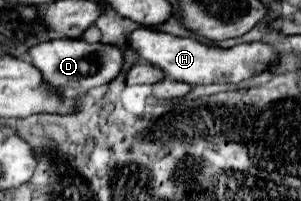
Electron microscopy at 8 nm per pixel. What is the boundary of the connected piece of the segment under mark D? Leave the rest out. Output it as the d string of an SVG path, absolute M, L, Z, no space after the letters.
M58 38L52 42L44 42L44 44L34 46L28 54L32 56L34 66L42 72L44 80L50 82L52 86L56 86L60 90L60 94L68 100L88 92L94 86L112 82L120 74L122 64L124 64L124 52L118 46L102 44L102 42L88 44L82 38L74 38L74 40Z

